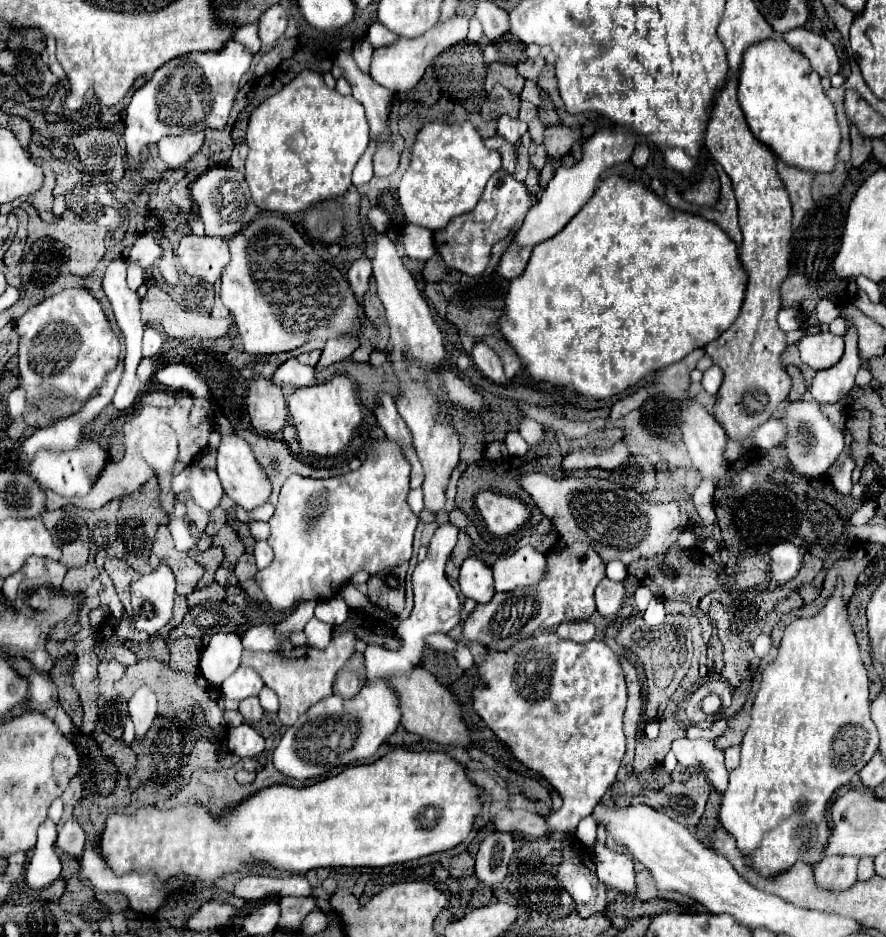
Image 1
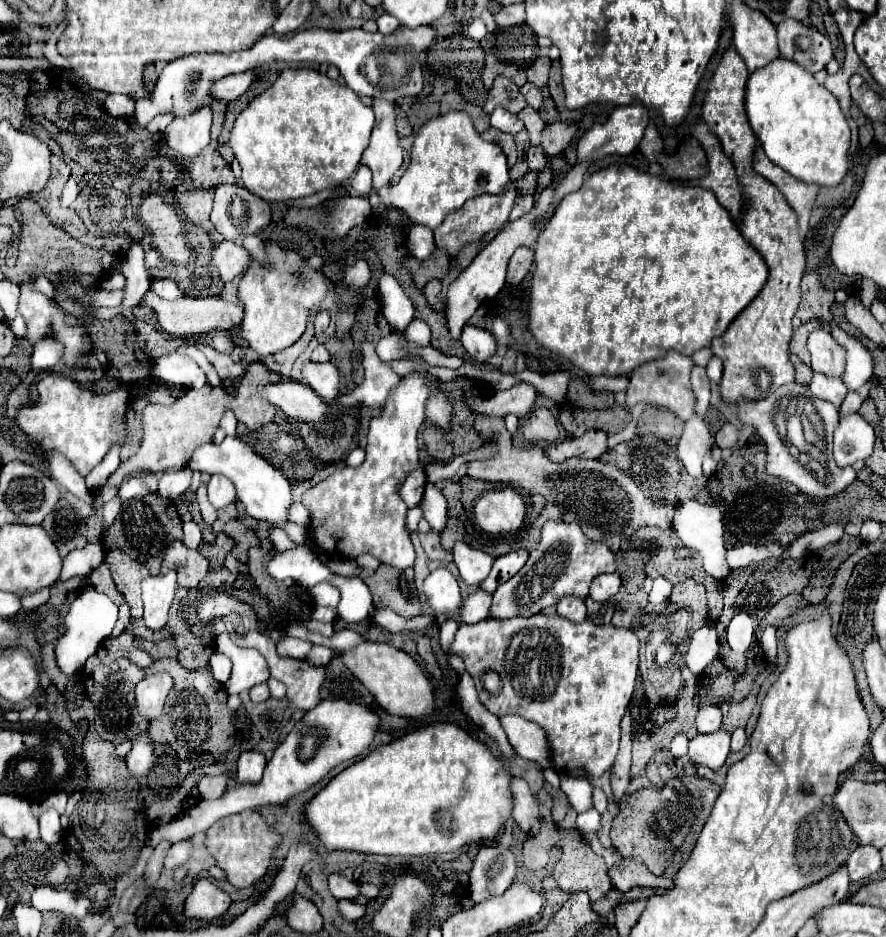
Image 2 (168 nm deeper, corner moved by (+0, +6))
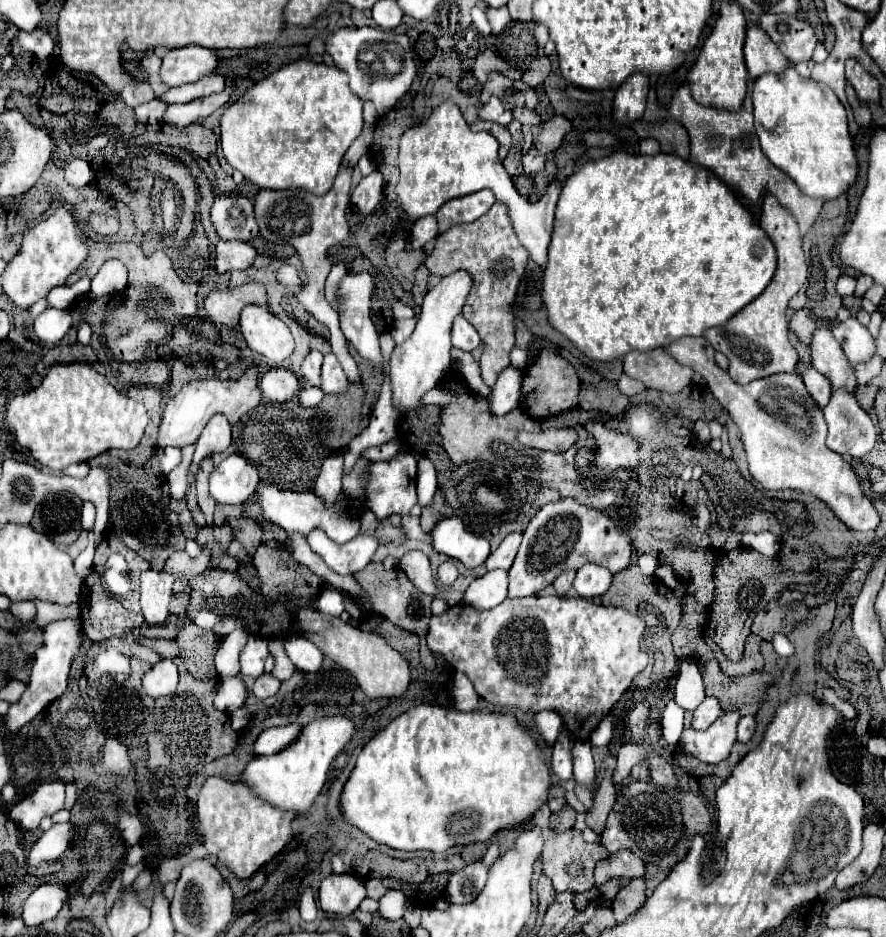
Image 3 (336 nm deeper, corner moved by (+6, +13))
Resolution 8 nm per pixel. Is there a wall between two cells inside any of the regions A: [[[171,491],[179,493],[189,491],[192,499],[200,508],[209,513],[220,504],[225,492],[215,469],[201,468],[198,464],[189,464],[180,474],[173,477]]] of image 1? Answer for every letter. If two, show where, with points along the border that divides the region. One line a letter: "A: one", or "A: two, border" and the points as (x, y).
A: one

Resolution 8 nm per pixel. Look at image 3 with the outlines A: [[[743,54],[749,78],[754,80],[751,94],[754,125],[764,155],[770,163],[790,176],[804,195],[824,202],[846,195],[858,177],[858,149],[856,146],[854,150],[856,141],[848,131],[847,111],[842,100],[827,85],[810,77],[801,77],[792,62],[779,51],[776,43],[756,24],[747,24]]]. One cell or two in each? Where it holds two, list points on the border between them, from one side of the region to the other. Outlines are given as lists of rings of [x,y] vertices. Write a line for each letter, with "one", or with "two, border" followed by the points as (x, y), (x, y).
A: two, border (792, 66), (788, 66), (778, 74), (766, 72), (754, 80)

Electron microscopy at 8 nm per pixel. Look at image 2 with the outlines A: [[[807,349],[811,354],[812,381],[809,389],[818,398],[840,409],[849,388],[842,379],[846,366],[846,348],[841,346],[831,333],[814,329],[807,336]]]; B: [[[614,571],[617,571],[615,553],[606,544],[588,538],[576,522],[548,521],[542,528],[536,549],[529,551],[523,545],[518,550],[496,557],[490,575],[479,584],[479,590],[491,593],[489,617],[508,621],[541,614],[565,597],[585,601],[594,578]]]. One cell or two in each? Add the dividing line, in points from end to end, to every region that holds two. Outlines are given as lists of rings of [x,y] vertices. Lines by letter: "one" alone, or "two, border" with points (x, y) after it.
A: two, border (813, 373), (821, 372), (829, 376), (840, 377)
B: two, border (529, 551), (524, 565), (491, 593)

